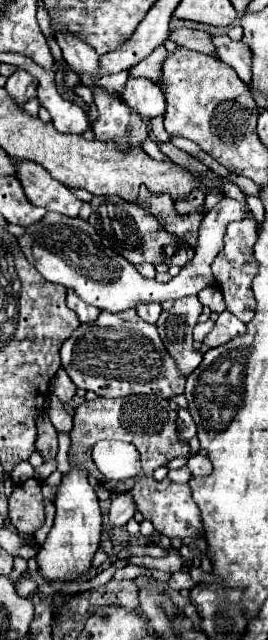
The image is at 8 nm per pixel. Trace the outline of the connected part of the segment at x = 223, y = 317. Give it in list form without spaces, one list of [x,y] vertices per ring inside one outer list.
[[[224,311],[218,315],[214,329],[206,335],[204,345],[206,347],[218,347],[218,345],[228,343],[232,337],[244,335],[244,333],[246,333],[246,325],[240,319],[236,319],[230,311]]]

